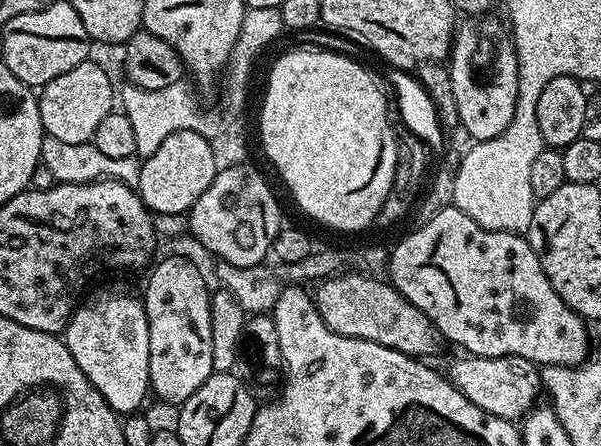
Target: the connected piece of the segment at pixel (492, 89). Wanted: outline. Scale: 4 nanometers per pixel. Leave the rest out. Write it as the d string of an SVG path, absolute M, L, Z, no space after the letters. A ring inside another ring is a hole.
M463 17L457 23L448 55L452 96L456 96L461 129L466 129L471 139L480 142L500 136L500 132L508 128L518 91L518 57L511 31L490 17Z

